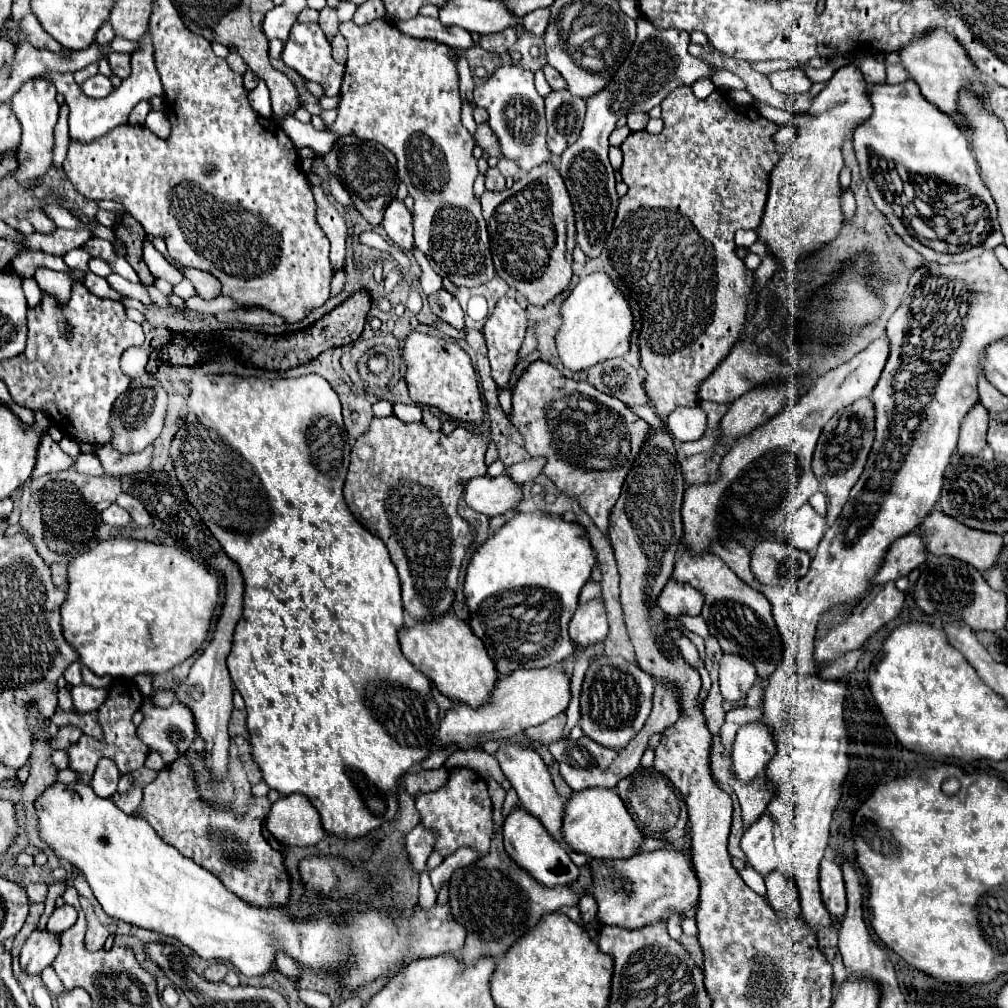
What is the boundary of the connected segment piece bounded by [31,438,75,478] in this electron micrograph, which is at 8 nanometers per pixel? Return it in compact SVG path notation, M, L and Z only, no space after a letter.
M43 438L39 444L39 452L37 452L37 464L35 470L31 474L31 478L39 478L47 472L59 472L59 470L69 470L73 468L75 458L65 454L59 444L51 438Z

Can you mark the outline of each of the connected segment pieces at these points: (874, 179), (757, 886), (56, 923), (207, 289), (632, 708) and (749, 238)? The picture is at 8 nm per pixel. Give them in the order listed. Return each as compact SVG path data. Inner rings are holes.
M911 78L893 86L871 84L869 102L873 106L873 112L865 122L861 122L853 130L853 148L861 166L861 176L867 182L869 196L873 198L875 206L885 214L885 218L891 222L893 230L905 240L905 244L921 252L929 262L945 262L945 254L935 252L933 248L925 246L923 240L917 240L915 228L911 226L911 218L921 218L919 212L915 212L913 200L917 196L925 196L925 186L939 186L943 182L955 188L967 188L973 196L979 197L986 205L993 223L993 230L983 243L962 249L956 254L950 254L956 258L951 263L964 263L982 250L993 250L1003 244L1004 237L997 219L997 206L989 190L981 181L975 156L971 154L971 146L963 130L947 114L943 114L931 102L927 102L917 82ZM895 164L901 164L901 166L895 166ZM915 174L923 174L929 178L915 176Z
M745 866L739 874L741 874L741 878L747 882L747 886L749 886L751 890L759 892L761 896L765 896L765 882L763 882L763 876L761 876L757 870L753 870L751 866Z
M63 904L63 906L57 906L53 910L53 914L49 916L49 922L47 922L47 928L49 930L55 930L55 932L63 932L67 928L71 928L77 920L77 910L69 904Z
M185 268L183 276L187 276L195 284L195 288L197 288L197 292L199 292L199 296L203 300L213 300L213 298L217 298L221 294L219 280L213 278L213 274L207 274L207 272L201 272L201 270L193 270L193 268Z
M601 656L591 662L587 668L583 686L581 686L581 720L585 736L607 746L619 748L627 746L631 738L643 728L645 720L651 714L655 680L643 672L635 662L627 662L621 656Z
M739 230L735 234L735 244L743 248L749 248L755 240L757 240L757 232L751 232L751 230Z

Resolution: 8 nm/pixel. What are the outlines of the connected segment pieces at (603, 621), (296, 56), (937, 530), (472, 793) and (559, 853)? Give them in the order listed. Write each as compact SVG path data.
M603 598L589 600L587 604L579 606L569 622L569 636L579 644L579 648L585 648L593 642L605 640L607 636L607 612Z
M299 22L293 24L291 36L285 42L281 56L283 56L285 64L295 68L305 80L319 82L325 88L325 96L337 96L339 94L343 74L345 74L345 66L335 62L335 58L331 56L331 44L329 44L327 36L323 34L323 30L319 28L319 24L299 24Z
M935 506L931 510L931 514L923 520L923 524L919 526L919 534L923 536L923 542L927 544L931 554L945 554L945 556L953 556L959 558L963 562L969 562L971 566L975 566L979 572L987 572L991 570L991 566L995 566L995 562L999 562L999 554L1003 550L1003 536L999 534L989 534L989 532L979 532L973 528L967 528L963 524L959 524L957 520L953 520L951 516L943 514L939 510L939 506Z
M453 768L451 778L443 788L417 796L417 810L421 812L421 824L437 832L435 850L443 858L447 858L461 846L471 846L483 856L489 852L491 834L495 830L493 808L487 792L487 782L475 770Z
M519 808L513 810L507 820L505 820L505 830L503 830L503 840L505 840L505 852L507 856L517 862L521 868L525 868L539 884L553 888L559 884L573 884L577 880L579 868L571 862L569 854L565 848L555 842L549 832L543 828L543 824L537 822L535 816L531 816L527 810Z

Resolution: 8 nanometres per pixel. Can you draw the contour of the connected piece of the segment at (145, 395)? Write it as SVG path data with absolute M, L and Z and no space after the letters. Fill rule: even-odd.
M143 374L133 378L129 388L117 398L111 416L113 438L111 444L119 452L139 452L149 446L163 430L163 420L167 412L167 390L161 386L155 374Z

